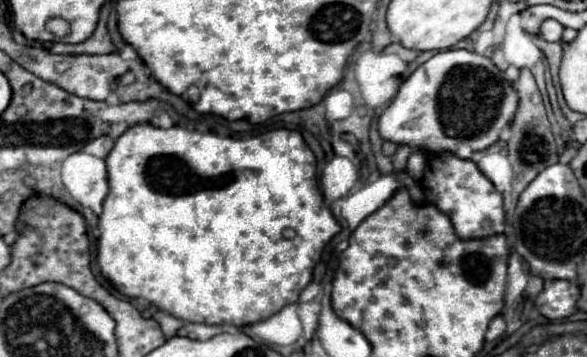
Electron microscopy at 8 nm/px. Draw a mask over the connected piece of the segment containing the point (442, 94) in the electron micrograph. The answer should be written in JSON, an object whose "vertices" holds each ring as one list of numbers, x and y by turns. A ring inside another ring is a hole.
{"vertices":[[448,49,422,63,400,85,398,95,378,119,378,131,386,141,406,145,410,149,422,149,428,153,454,153,460,145,470,145,472,151,482,151,498,141,502,129,514,119,518,103,518,91,510,81,502,77,502,71,488,57,468,49]]}

